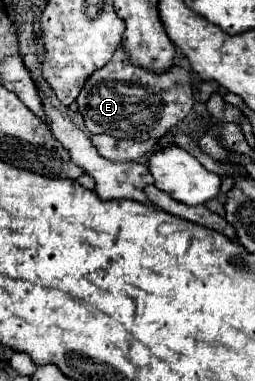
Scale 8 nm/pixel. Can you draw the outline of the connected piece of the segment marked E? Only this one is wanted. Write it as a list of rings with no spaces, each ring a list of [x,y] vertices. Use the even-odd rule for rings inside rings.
[[[120,45],[112,59],[96,69],[84,83],[78,95],[78,109],[84,117],[86,129],[96,133],[106,133],[116,139],[162,139],[166,133],[174,131],[184,117],[194,107],[190,73],[182,67],[170,67],[162,73],[152,73],[130,61],[124,45]]]

